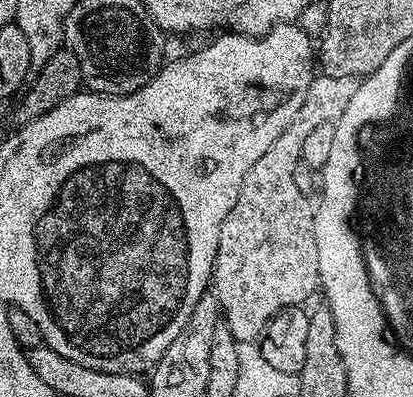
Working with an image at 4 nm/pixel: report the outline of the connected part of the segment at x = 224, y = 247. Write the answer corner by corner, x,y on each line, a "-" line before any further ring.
318,73
307,88
307,96
303,96
303,108
295,112
295,120
279,132
275,144
255,160
251,172
243,176
243,188
239,188
239,200
235,200
235,208
227,212
227,220
223,220
223,228
219,232
219,248
213,265
211,279
212,293
217,296
221,306
223,325
235,336
238,342
256,342
261,337
263,328
281,310
288,306
299,306
308,303
313,293
318,293
321,277
319,276
319,248
315,248
315,232
313,231
314,207
309,206
306,191
295,184
295,172
301,165
301,153
307,135
322,124
333,124
343,116
348,102
354,98
359,89
358,79
351,76
327,76

